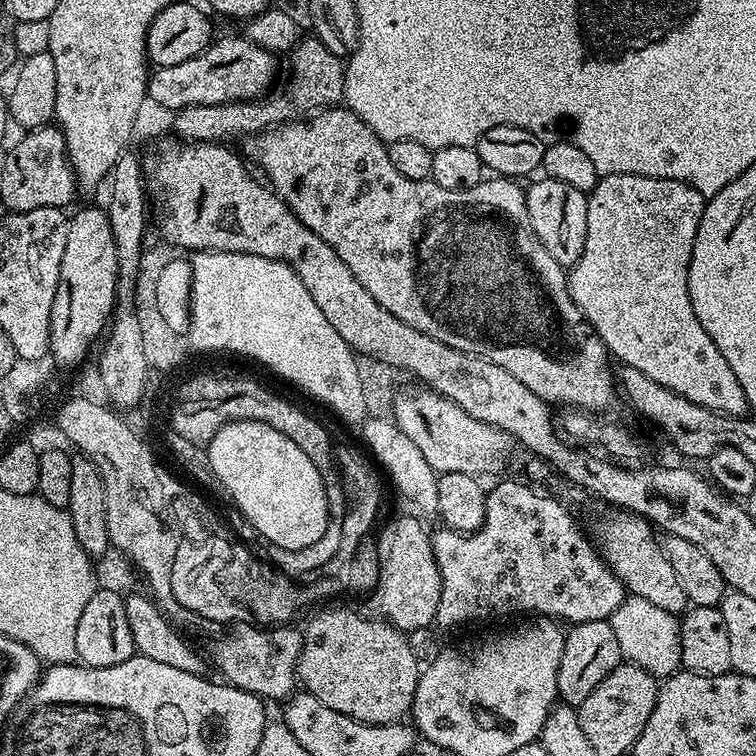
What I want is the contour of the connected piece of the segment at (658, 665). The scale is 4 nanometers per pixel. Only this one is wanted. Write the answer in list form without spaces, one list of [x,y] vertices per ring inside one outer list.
[[[629,595],[614,610],[610,617],[614,638],[618,638],[621,657],[629,664],[637,664],[657,678],[667,678],[681,671],[682,638],[680,623],[676,612],[668,612],[662,606],[650,602],[641,596]]]

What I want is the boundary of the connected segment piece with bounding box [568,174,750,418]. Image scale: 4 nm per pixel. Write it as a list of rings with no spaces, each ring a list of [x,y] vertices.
[[[610,174],[601,176],[595,190],[587,193],[588,213],[586,214],[586,246],[582,250],[582,258],[568,272],[568,289],[574,298],[574,302],[582,310],[585,320],[590,322],[592,329],[600,335],[602,342],[608,347],[609,353],[623,366],[634,366],[634,370],[642,370],[646,378],[654,378],[663,388],[674,390],[674,394],[682,394],[690,402],[698,406],[706,406],[715,412],[721,412],[724,416],[738,416],[741,418],[749,415],[750,409],[746,402],[746,394],[742,394],[742,386],[738,378],[734,378],[734,370],[730,370],[730,362],[722,358],[718,346],[702,330],[702,322],[698,322],[698,314],[694,314],[694,306],[690,302],[690,290],[688,289],[688,271],[690,270],[690,258],[694,250],[694,238],[698,234],[698,222],[702,222],[702,214],[706,197],[694,186],[686,182],[678,182],[670,178],[646,178],[634,174]]]

